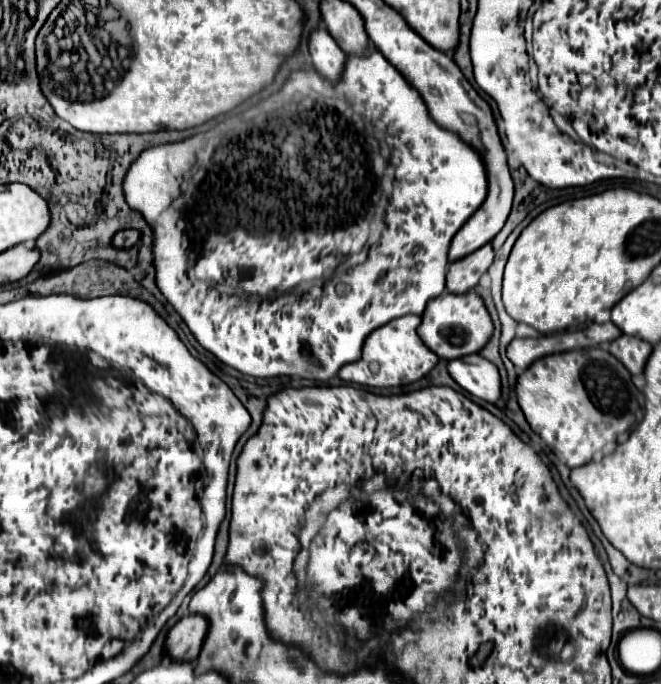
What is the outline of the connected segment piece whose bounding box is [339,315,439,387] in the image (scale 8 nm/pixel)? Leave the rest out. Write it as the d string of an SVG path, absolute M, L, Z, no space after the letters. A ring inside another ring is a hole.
M407 315L375 329L363 345L363 357L351 365L343 365L343 369L339 369L339 377L345 383L355 383L365 387L401 387L419 381L439 363L439 357L421 341L417 333L419 325L421 325L421 317ZM373 361L379 363L379 373L371 373L369 363Z

